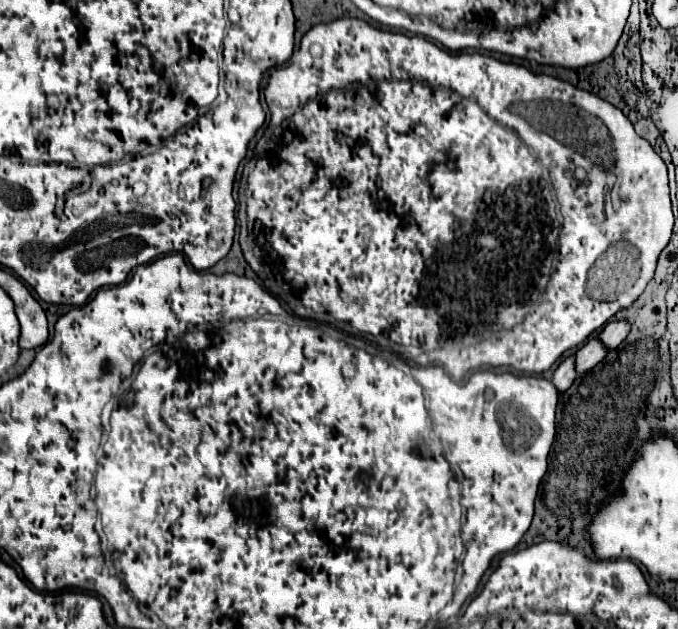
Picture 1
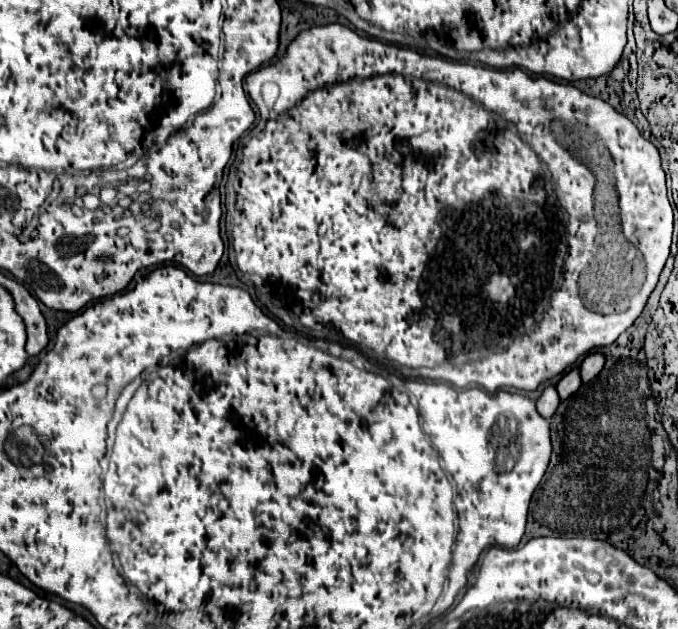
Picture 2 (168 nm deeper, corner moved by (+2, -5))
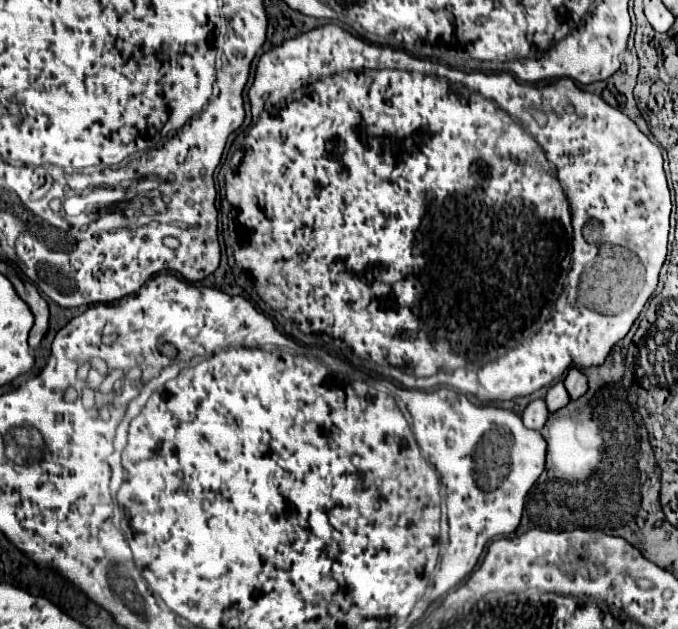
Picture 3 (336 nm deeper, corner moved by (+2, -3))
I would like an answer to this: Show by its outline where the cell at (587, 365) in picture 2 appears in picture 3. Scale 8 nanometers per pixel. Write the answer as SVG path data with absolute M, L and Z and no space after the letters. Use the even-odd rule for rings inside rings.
M571 368L569 370L569 374L565 376L565 388L569 390L573 400L587 392L587 376L583 374L581 368Z

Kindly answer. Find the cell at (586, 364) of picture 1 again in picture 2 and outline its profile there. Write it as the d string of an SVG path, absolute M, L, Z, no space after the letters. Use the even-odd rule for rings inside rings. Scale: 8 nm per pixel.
M573 368L571 372L563 374L563 378L557 382L557 394L561 400L569 398L573 392L577 392L577 388L581 386L581 376L579 376L579 370Z

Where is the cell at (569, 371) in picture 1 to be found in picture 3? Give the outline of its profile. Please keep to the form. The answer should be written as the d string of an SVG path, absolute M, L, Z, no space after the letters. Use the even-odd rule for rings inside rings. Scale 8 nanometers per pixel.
M533 400L533 402L529 402L529 406L523 412L525 426L535 428L535 430L541 430L545 426L547 418L549 418L549 410L547 410L545 400Z

